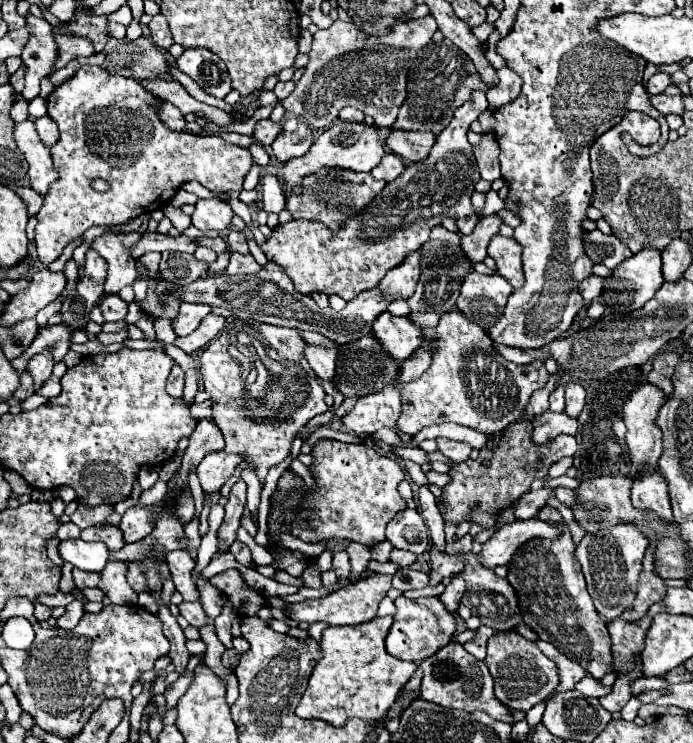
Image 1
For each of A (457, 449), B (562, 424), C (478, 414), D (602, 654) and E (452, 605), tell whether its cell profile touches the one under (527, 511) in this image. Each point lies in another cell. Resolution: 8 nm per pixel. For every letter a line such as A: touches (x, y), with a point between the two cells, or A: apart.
A: apart
B: apart
C: apart
D: touches (540, 508)
E: apart

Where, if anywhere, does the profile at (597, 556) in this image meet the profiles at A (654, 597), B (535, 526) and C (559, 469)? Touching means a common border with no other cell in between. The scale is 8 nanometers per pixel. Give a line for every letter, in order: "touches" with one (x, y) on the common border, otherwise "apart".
A: touches (637, 581)
B: apart
C: apart

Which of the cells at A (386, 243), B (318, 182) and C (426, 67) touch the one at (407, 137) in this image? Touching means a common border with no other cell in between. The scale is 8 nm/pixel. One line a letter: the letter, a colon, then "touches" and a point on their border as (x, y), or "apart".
A: touches (425, 156)
B: apart
C: touches (414, 130)

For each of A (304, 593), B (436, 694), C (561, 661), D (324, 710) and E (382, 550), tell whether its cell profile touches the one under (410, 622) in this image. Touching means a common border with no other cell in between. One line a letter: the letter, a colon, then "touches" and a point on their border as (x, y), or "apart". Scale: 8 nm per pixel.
A: apart
B: touches (435, 652)
C: apart
D: touches (391, 654)
E: apart

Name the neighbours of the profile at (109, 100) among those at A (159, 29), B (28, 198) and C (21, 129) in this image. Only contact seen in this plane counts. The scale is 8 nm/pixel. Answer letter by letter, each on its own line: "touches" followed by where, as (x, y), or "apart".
A: apart
B: touches (41, 205)
C: touches (55, 169)

